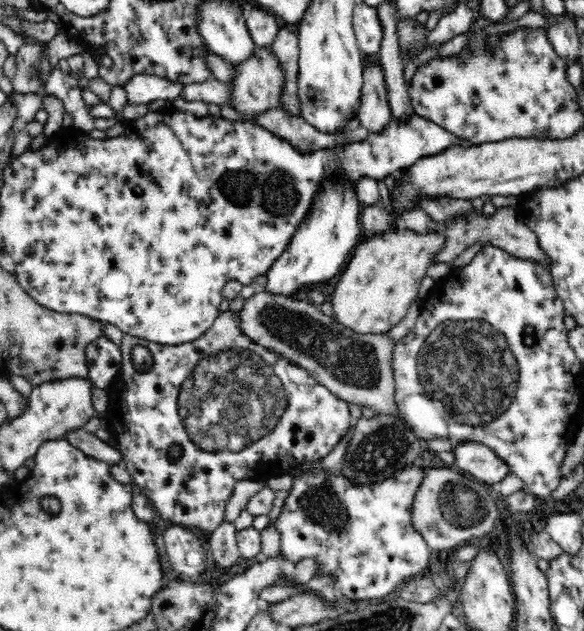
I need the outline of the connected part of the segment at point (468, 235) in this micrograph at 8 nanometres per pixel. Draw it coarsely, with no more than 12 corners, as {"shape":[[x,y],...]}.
{"shape":[[515,207],[454,214],[440,225],[432,264],[453,263],[476,242],[550,268]]}

